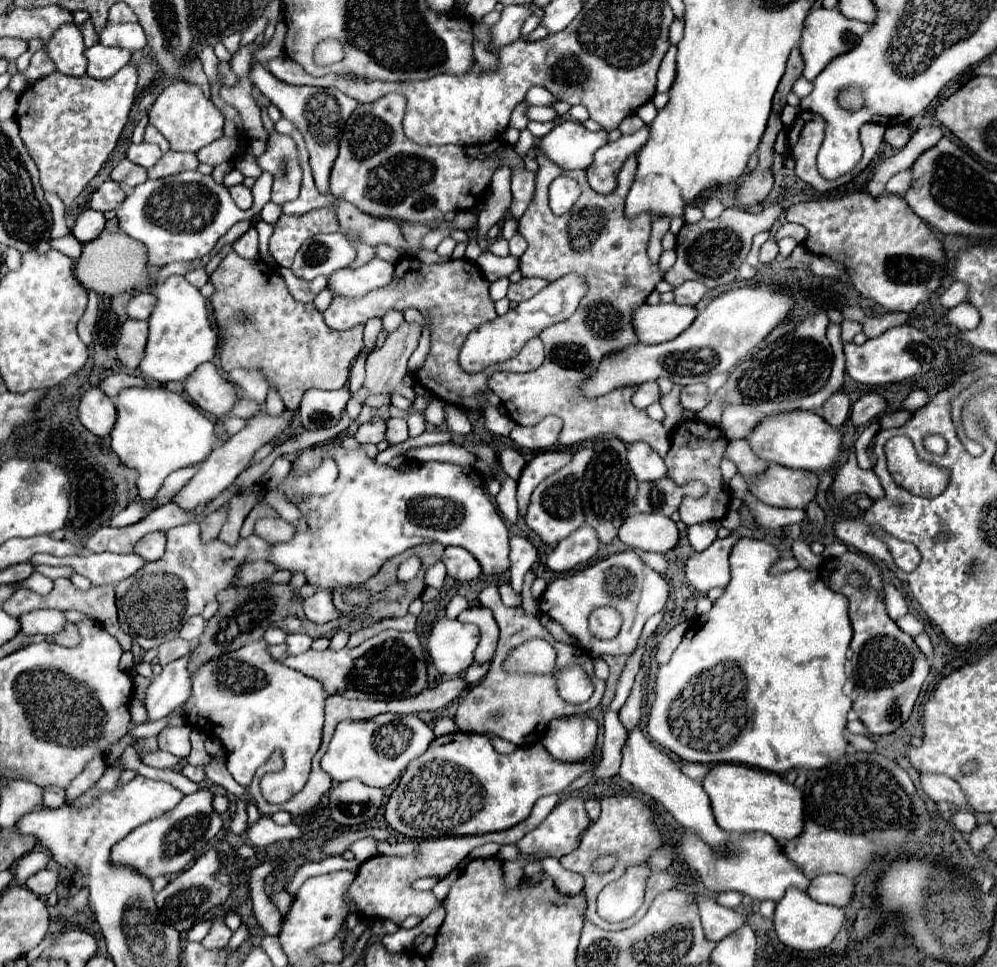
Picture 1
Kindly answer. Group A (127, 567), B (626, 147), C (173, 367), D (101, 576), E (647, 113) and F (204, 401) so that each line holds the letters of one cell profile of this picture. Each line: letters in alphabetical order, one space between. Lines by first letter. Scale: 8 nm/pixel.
A D
B
C
E
F

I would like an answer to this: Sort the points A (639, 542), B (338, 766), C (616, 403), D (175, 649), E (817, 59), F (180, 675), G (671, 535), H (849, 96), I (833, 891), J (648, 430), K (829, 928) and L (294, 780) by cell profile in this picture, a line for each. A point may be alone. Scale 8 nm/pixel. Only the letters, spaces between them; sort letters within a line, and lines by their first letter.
A G
B
C J
D
E
F
H
I
K
L

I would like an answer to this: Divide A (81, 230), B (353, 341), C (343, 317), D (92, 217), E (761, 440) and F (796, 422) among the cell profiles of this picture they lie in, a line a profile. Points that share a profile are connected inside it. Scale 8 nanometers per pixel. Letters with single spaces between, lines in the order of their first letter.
A D
B
C
E F

